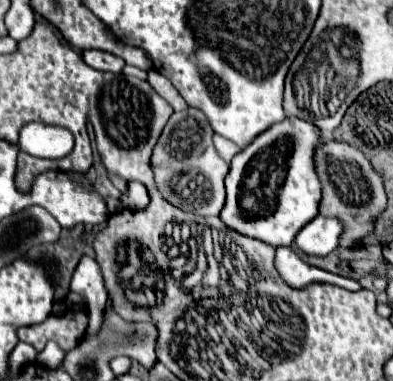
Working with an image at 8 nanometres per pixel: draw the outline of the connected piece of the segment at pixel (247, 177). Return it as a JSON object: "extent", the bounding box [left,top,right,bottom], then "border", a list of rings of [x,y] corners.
{"extent":[220,117,324,247],"border":[[[286,117],[278,125],[272,125],[260,137],[254,139],[246,149],[242,149],[232,159],[232,169],[226,177],[226,205],[220,213],[222,221],[236,229],[242,235],[248,235],[252,239],[260,239],[272,247],[292,245],[298,231],[310,223],[318,215],[318,205],[322,199],[322,183],[318,181],[316,165],[314,165],[314,153],[318,145],[322,145],[324,135],[314,123],[298,119],[298,117]]]}

